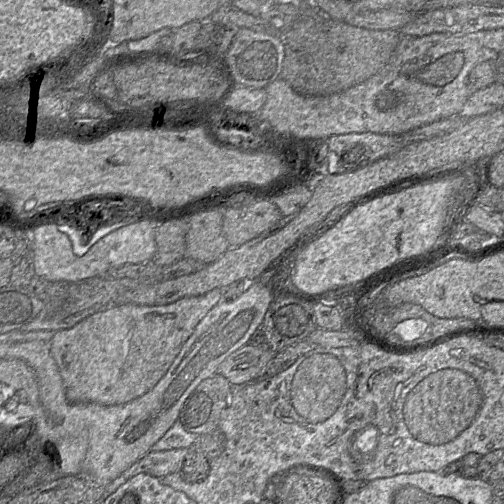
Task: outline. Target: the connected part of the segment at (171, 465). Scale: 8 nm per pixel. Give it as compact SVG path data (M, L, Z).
M189 448L150 451L124 471L119 477L105 486L102 500L114 493L130 478L140 473L146 473L157 478L162 478L168 474L180 472L188 453Z

